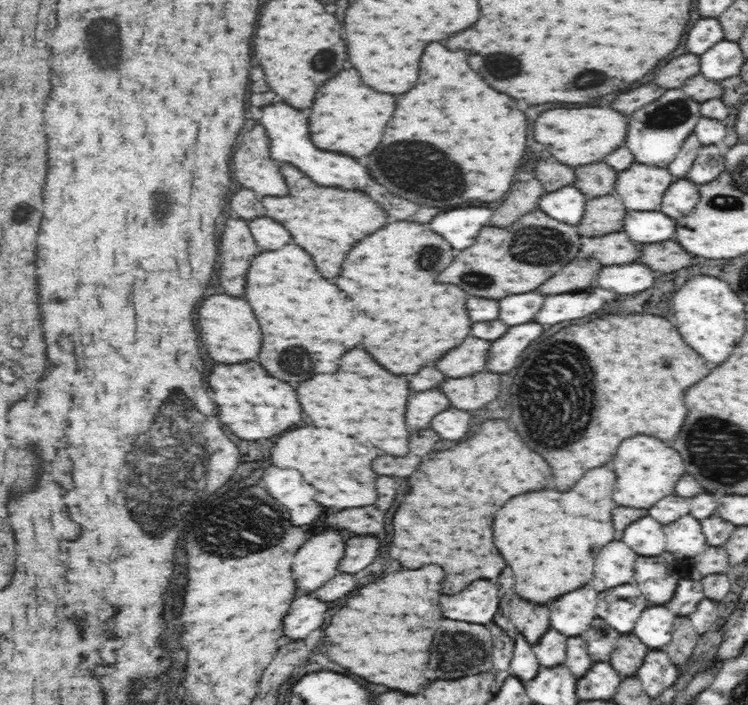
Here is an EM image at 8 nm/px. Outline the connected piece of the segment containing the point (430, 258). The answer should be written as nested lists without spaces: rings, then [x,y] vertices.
[[[418,222],[388,224],[378,232],[374,232],[372,236],[364,238],[360,244],[356,244],[346,256],[346,262],[342,264],[342,272],[334,284],[344,294],[350,296],[356,310],[374,312],[376,316],[374,326],[370,326],[370,330],[366,332],[362,348],[366,348],[372,354],[372,358],[384,368],[388,368],[390,372],[414,374],[422,366],[440,360],[446,350],[462,344],[462,340],[468,336],[472,322],[466,312],[466,292],[458,286],[436,282],[436,276],[442,270],[446,270],[446,266],[450,266],[452,258],[454,258],[452,246],[448,246],[442,236],[434,234],[424,224]]]

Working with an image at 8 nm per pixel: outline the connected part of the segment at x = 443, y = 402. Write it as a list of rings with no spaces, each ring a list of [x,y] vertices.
[[[439,389],[424,390],[416,392],[408,398],[408,408],[406,408],[406,424],[412,430],[422,430],[430,426],[430,420],[438,414],[451,408],[451,402]]]

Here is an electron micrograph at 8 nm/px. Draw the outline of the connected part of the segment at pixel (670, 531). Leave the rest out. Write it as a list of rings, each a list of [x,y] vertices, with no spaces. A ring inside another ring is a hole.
[[[690,514],[663,525],[663,531],[666,535],[666,552],[679,560],[690,559],[708,548],[700,520],[692,518]]]

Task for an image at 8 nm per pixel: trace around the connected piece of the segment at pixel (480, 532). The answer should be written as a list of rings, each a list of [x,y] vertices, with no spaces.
[[[486,420],[472,438],[456,444],[452,450],[442,450],[426,458],[412,478],[416,482],[412,482],[410,494],[404,496],[398,512],[394,512],[390,556],[414,570],[424,566],[424,562],[442,566],[446,570],[442,594],[458,594],[462,586],[470,586],[478,578],[498,578],[506,568],[502,554],[494,546],[494,514],[508,498],[546,488],[552,476],[546,460],[532,452],[510,430],[506,420]]]

